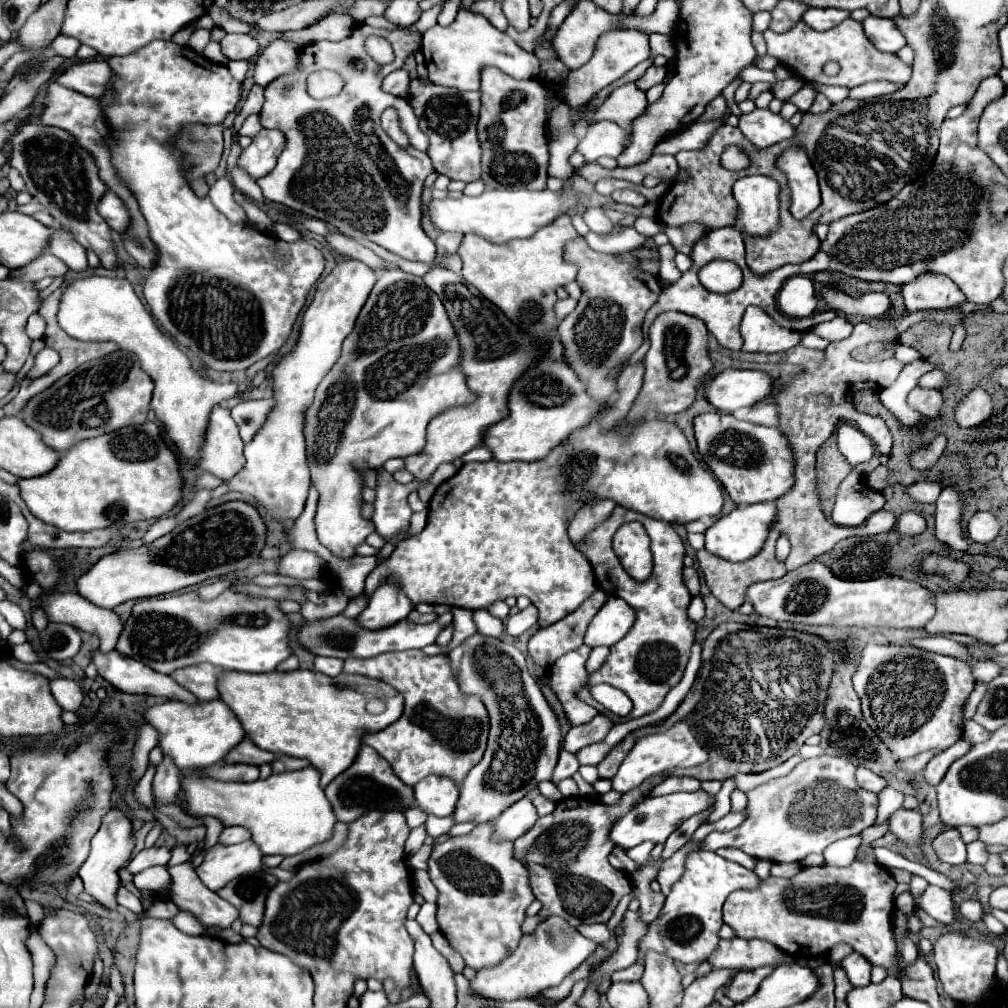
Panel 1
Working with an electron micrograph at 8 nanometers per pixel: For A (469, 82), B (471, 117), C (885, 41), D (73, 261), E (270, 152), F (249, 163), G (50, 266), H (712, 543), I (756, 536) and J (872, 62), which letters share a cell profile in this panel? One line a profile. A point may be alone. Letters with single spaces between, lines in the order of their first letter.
A
B
C
D
E F
G
H I
J

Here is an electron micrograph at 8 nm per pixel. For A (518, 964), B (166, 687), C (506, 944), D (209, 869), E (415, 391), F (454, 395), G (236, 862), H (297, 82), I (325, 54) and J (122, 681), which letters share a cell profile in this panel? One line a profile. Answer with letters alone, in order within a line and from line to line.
A
B J
C
D G
E F
H I

